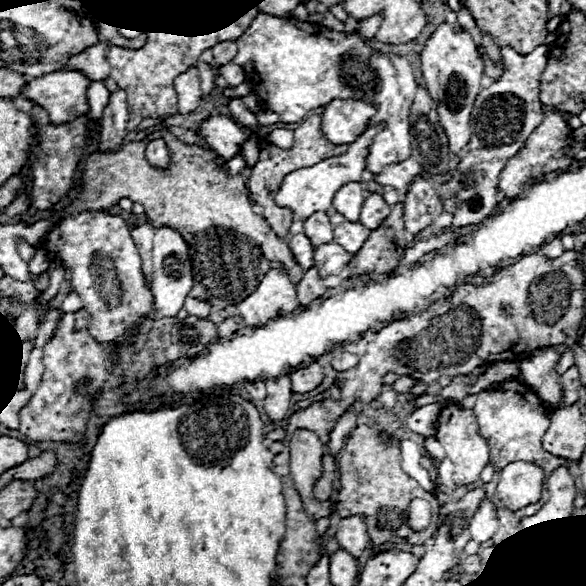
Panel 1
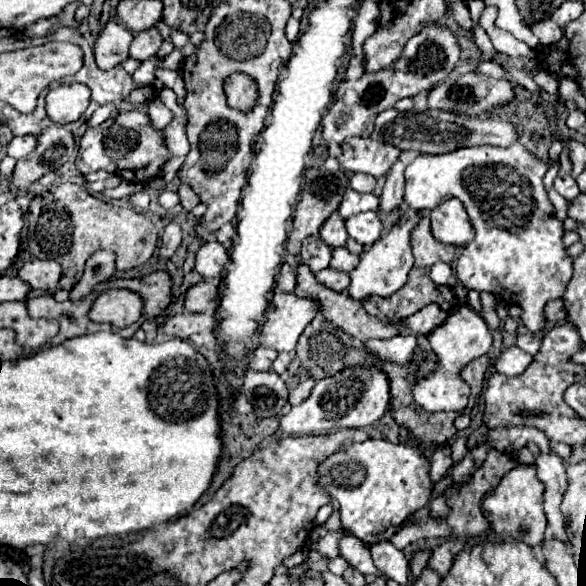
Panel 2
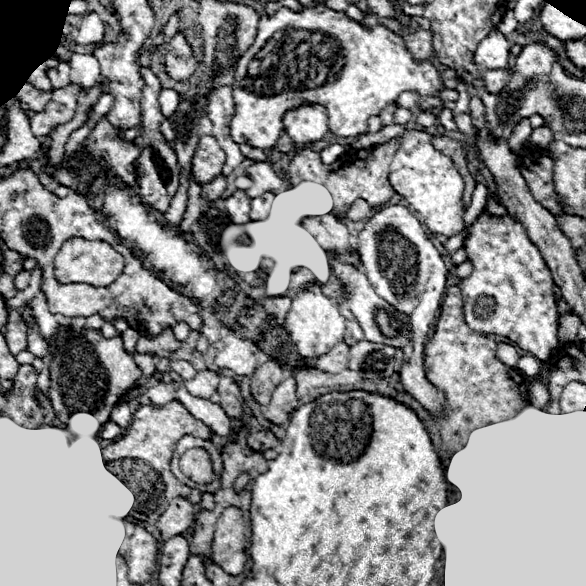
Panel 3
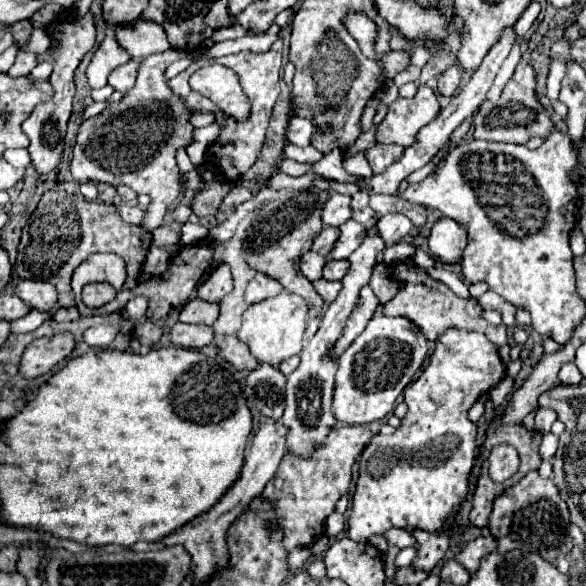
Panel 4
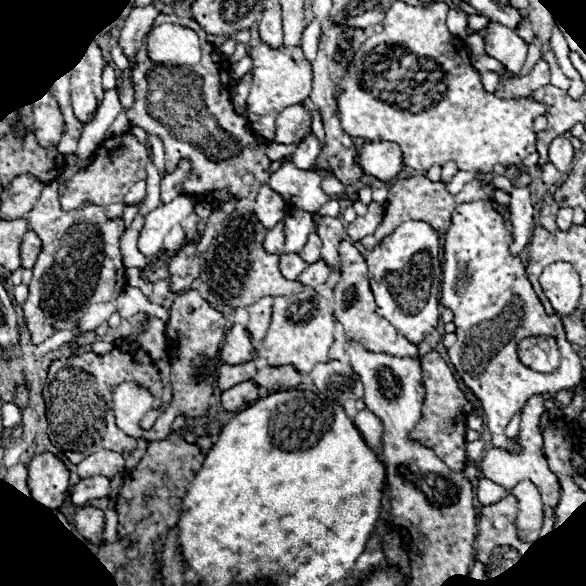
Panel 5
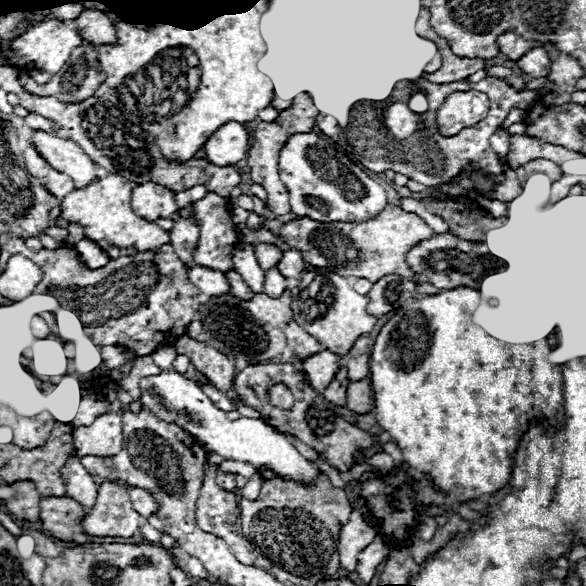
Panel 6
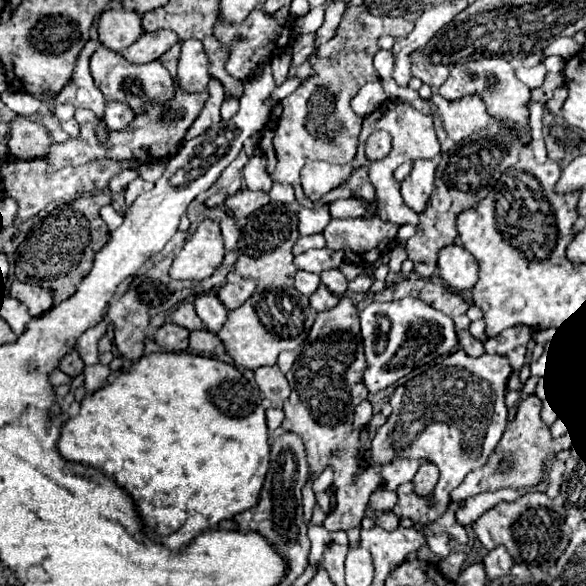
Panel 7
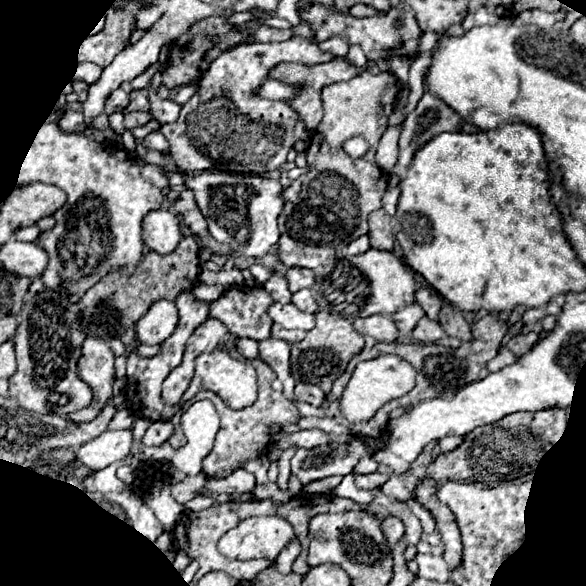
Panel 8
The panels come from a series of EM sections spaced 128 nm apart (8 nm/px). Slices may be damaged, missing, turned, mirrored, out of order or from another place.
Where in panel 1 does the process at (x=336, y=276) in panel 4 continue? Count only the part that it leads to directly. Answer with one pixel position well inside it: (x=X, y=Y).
(x=316, y=228)

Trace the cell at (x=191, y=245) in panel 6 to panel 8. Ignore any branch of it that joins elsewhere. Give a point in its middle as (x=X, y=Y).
(x=248, y=347)

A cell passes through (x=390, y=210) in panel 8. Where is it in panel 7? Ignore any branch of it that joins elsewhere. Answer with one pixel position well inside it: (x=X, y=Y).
(x=275, y=417)

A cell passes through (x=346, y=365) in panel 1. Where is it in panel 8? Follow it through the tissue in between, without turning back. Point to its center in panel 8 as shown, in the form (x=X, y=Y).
(x=406, y=318)

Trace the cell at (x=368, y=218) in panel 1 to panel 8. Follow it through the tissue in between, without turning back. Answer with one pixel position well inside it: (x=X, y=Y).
(x=277, y=352)

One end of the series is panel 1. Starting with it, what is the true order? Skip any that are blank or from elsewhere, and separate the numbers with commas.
1, 2, 3, 4, 5, 6, 7, 8

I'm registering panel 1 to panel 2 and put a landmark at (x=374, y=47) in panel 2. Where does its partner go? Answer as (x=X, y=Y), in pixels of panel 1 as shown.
(x=521, y=169)

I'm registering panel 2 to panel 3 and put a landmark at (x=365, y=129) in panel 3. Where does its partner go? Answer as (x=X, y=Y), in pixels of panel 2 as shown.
(x=474, y=290)

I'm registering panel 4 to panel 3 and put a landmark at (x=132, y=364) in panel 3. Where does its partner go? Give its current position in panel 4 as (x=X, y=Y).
(x=157, y=182)

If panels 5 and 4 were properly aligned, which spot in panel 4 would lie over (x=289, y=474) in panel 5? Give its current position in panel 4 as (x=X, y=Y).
(x=172, y=428)

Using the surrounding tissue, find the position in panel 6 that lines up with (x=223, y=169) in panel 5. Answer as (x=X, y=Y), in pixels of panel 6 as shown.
(x=150, y=294)

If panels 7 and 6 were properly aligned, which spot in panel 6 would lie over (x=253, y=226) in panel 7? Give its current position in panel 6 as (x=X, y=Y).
(x=235, y=346)

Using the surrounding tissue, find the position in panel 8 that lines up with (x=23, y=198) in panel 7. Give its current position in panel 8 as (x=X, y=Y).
(x=508, y=513)

